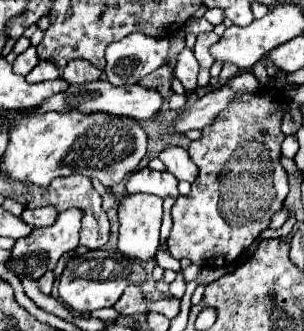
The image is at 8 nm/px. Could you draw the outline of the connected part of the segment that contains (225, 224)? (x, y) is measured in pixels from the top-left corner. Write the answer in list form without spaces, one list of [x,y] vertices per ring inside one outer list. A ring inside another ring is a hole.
[[[258,93],[234,99],[226,109],[222,109],[216,121],[202,129],[202,137],[190,143],[190,159],[200,167],[200,175],[192,185],[188,197],[178,197],[172,207],[172,233],[168,237],[168,251],[176,259],[190,259],[198,267],[224,267],[234,263],[248,245],[270,225],[270,217],[280,209],[288,195],[286,171],[280,165],[280,143],[284,133],[280,131],[282,113],[270,117],[270,109],[282,101],[276,97],[258,97]]]

